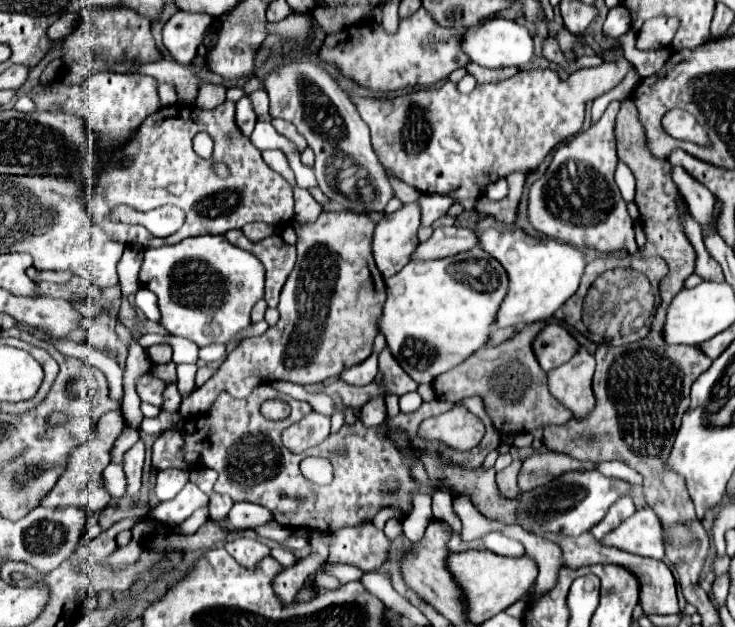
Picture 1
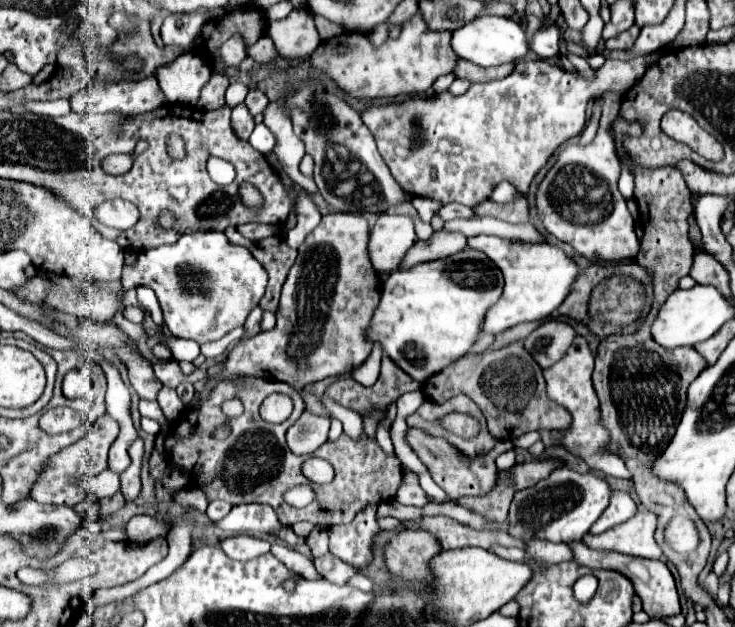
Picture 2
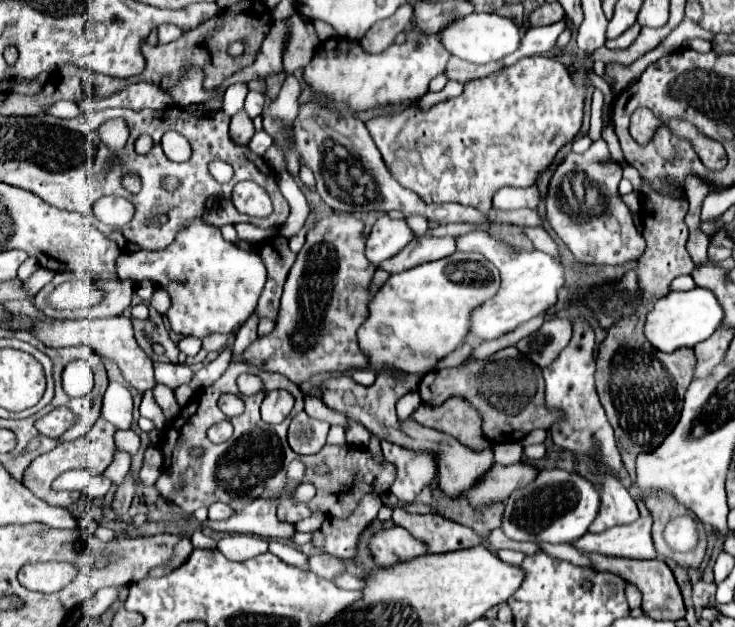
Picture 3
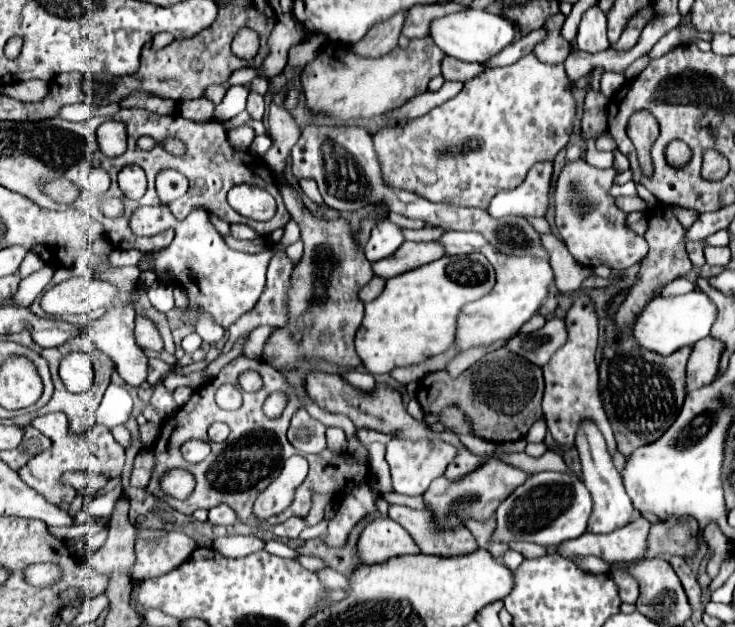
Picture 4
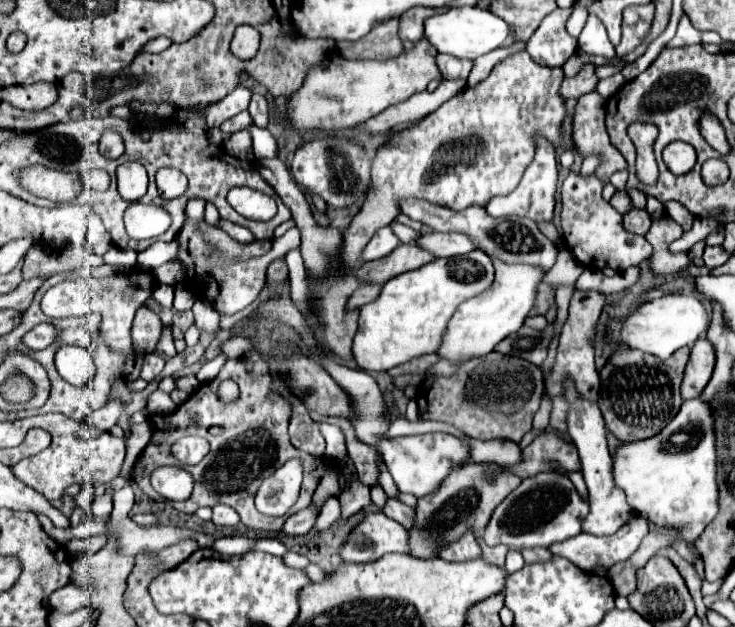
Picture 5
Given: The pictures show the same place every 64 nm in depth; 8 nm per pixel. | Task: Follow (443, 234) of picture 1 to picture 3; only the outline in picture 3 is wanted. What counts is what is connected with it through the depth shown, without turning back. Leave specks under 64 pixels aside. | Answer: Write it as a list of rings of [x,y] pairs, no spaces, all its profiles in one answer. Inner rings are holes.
[[[452,236],[446,238],[414,238],[398,256],[392,256],[390,260],[384,260],[378,268],[388,274],[398,274],[404,270],[410,270],[414,266],[420,266],[424,262],[434,262],[440,258],[446,258],[454,254],[456,240]]]

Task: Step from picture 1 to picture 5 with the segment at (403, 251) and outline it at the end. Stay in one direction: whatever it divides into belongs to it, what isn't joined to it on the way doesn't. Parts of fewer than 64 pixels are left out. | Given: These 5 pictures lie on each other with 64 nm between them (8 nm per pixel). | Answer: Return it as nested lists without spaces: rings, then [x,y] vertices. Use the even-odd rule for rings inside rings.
[[[384,226],[366,244],[366,248],[362,252],[362,260],[368,262],[368,260],[378,260],[382,256],[388,256],[398,244],[400,244],[400,240],[394,236],[394,232],[390,230],[390,226]]]

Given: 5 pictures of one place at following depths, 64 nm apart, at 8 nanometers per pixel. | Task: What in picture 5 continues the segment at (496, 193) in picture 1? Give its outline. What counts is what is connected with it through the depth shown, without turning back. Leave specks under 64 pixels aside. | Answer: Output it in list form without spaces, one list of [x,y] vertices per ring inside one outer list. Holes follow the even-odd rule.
[[[536,134],[534,136],[534,146],[536,146],[536,156],[532,164],[526,168],[522,182],[514,192],[508,196],[496,196],[488,202],[486,212],[492,216],[502,216],[502,214],[526,214],[534,222],[552,222],[554,218],[554,206],[556,206],[556,184],[558,184],[558,168],[556,168],[556,158],[554,158],[554,146],[550,140],[544,136]]]

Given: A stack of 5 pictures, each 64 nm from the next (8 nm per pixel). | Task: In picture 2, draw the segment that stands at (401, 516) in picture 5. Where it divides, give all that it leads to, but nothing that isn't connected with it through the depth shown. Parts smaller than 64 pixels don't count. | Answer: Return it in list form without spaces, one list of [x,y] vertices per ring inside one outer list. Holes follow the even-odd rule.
[[[426,516],[420,522],[406,520],[402,524],[404,524],[404,528],[414,528],[418,532],[422,530],[422,532],[430,532],[432,536],[438,536],[442,550],[456,550],[456,548],[466,548],[466,546],[490,548],[492,544],[498,544],[498,542],[502,542],[502,546],[520,546],[525,549],[525,544],[521,540],[510,538],[504,532],[474,530],[474,528],[460,524],[446,516]]]

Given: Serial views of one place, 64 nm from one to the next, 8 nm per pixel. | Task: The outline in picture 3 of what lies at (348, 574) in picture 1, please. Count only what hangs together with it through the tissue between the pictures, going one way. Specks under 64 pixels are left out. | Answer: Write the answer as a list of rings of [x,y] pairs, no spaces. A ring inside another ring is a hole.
[[[314,554],[314,556],[308,556],[308,568],[314,574],[318,574],[318,576],[322,576],[326,580],[332,580],[336,574],[344,572],[342,562],[336,560],[334,556],[330,556],[330,554]]]

